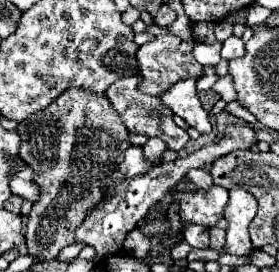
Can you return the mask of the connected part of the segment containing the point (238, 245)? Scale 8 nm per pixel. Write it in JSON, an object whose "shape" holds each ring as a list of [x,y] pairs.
{"shape":[[[233,188],[229,192],[229,202],[225,206],[225,220],[229,224],[225,252],[245,256],[253,250],[249,240],[249,224],[255,218],[255,214],[257,214],[257,200],[249,192]]]}

